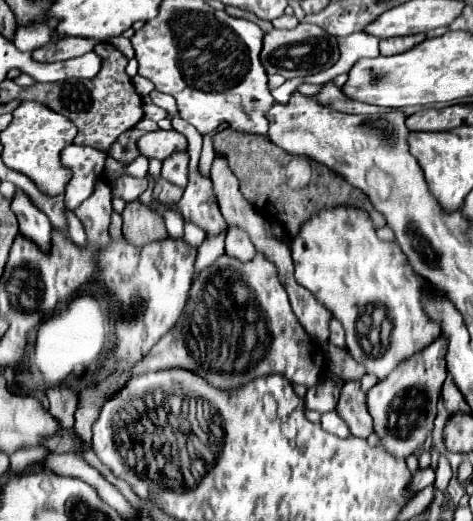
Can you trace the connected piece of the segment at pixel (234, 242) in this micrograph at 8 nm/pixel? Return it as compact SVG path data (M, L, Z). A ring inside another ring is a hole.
M229 226L227 240L225 240L225 254L235 256L239 260L249 260L255 254L255 246L251 238L245 234L245 230L239 230L239 226Z

